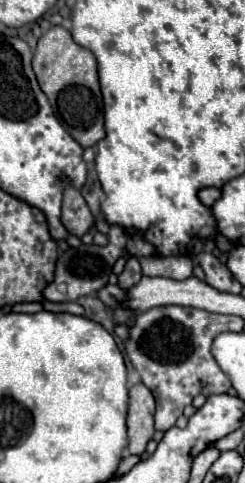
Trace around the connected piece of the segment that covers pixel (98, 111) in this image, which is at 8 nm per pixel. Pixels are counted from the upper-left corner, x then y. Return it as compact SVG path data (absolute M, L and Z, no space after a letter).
M50 27L38 39L32 67L38 77L38 85L46 93L46 97L54 109L54 115L58 117L62 127L82 147L96 145L106 133L104 133L102 95L100 95L100 87L98 87L94 55L88 49L76 45L72 35L64 27Z

